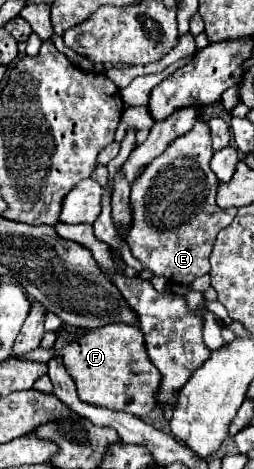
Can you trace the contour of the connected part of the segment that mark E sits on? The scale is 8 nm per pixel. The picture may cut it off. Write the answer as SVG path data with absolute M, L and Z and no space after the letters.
M196 122L188 134L176 138L132 184L132 230L126 242L132 256L138 258L146 270L154 276L164 276L172 284L190 284L210 272L208 258L216 234L236 216L236 208L220 210L220 206L216 206L218 178L210 170L210 158L208 124Z

